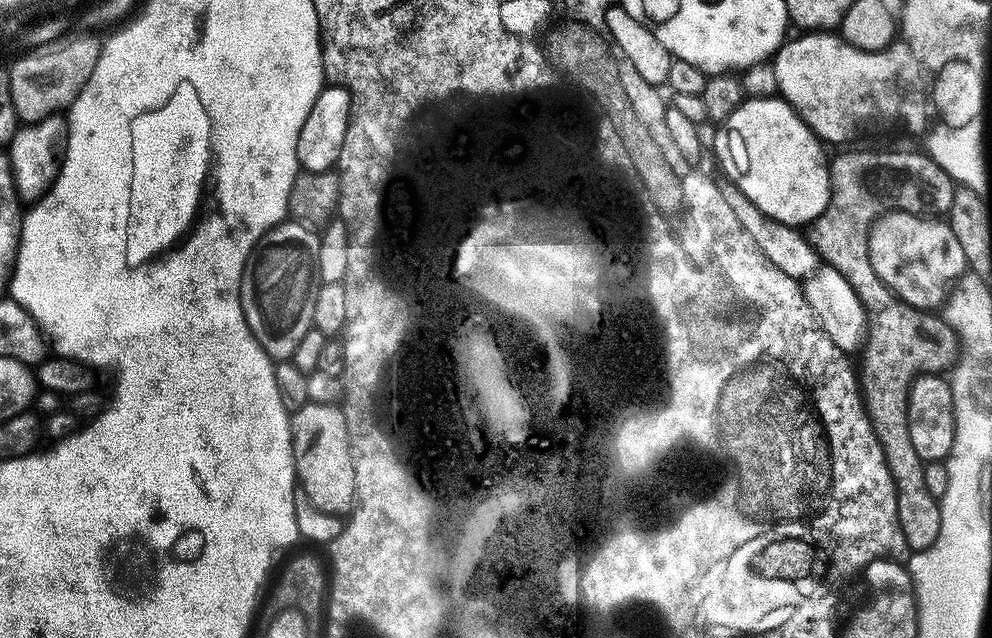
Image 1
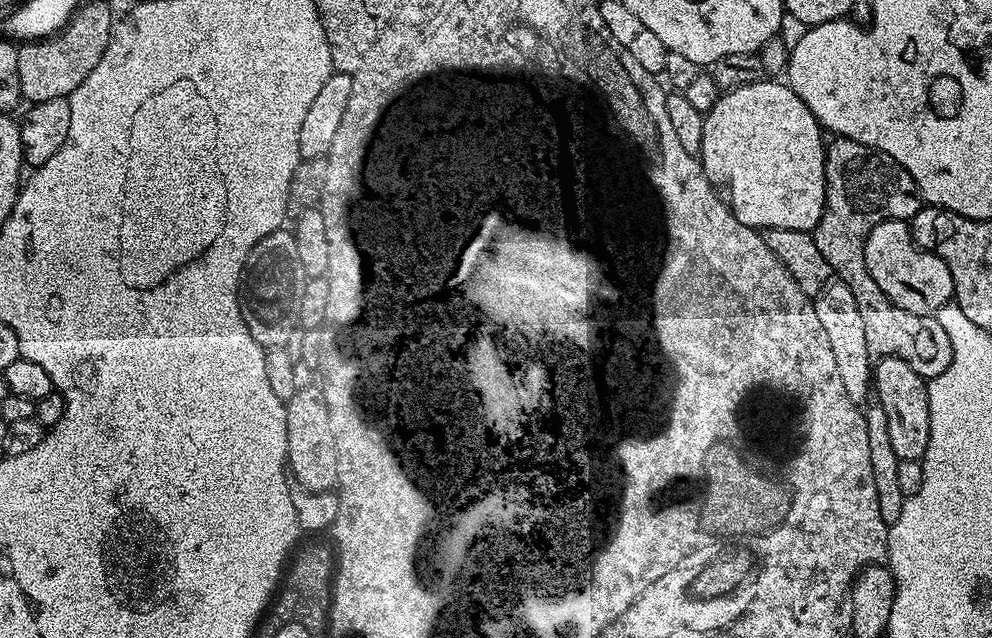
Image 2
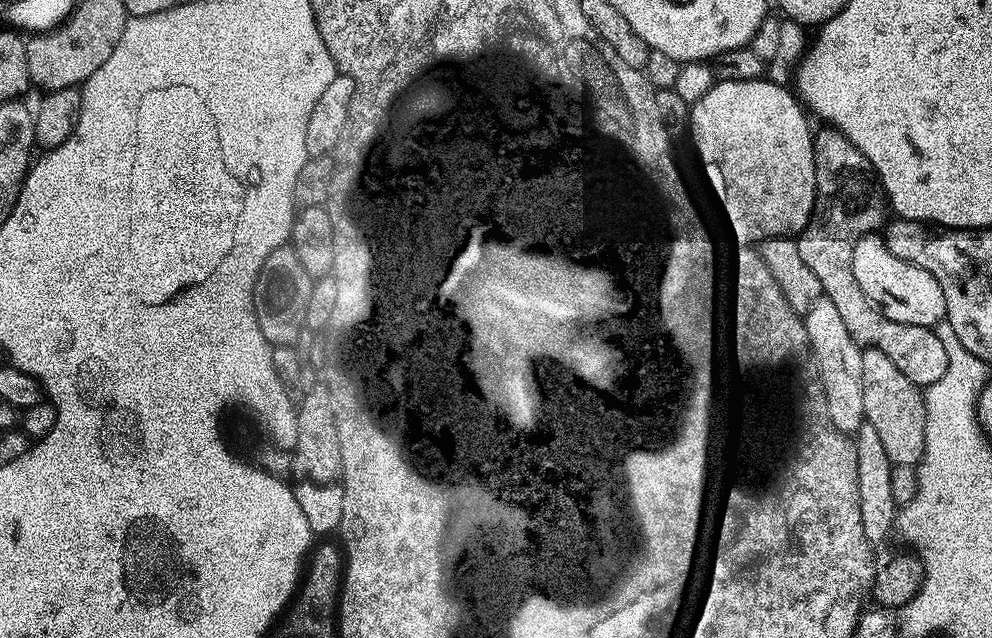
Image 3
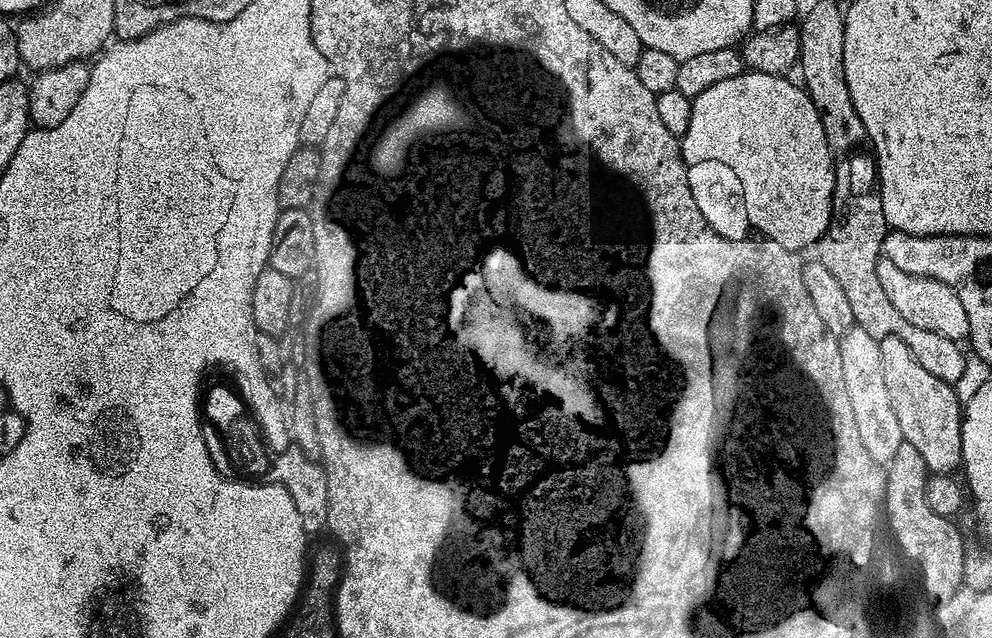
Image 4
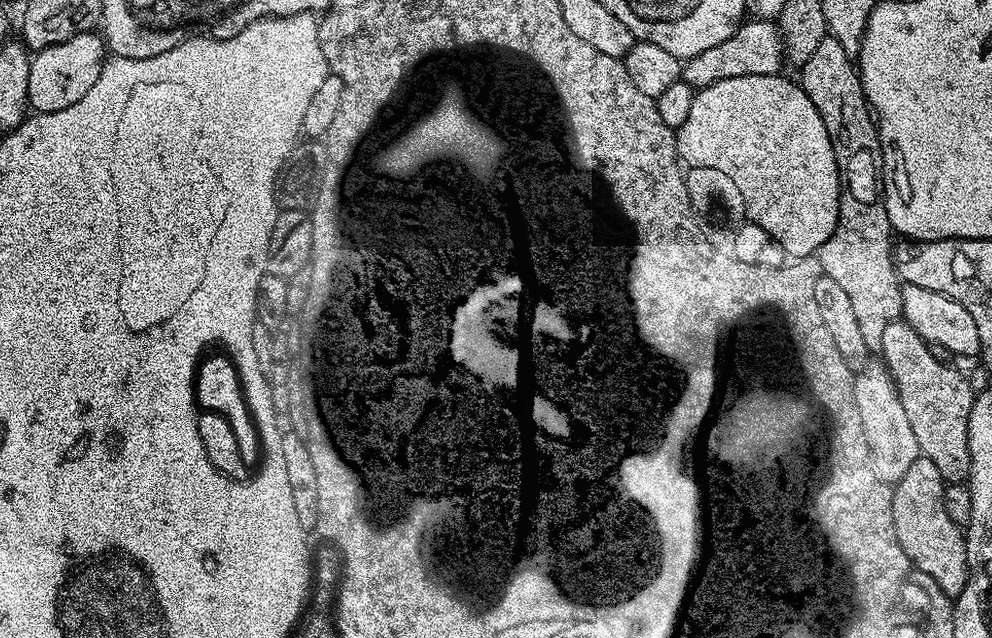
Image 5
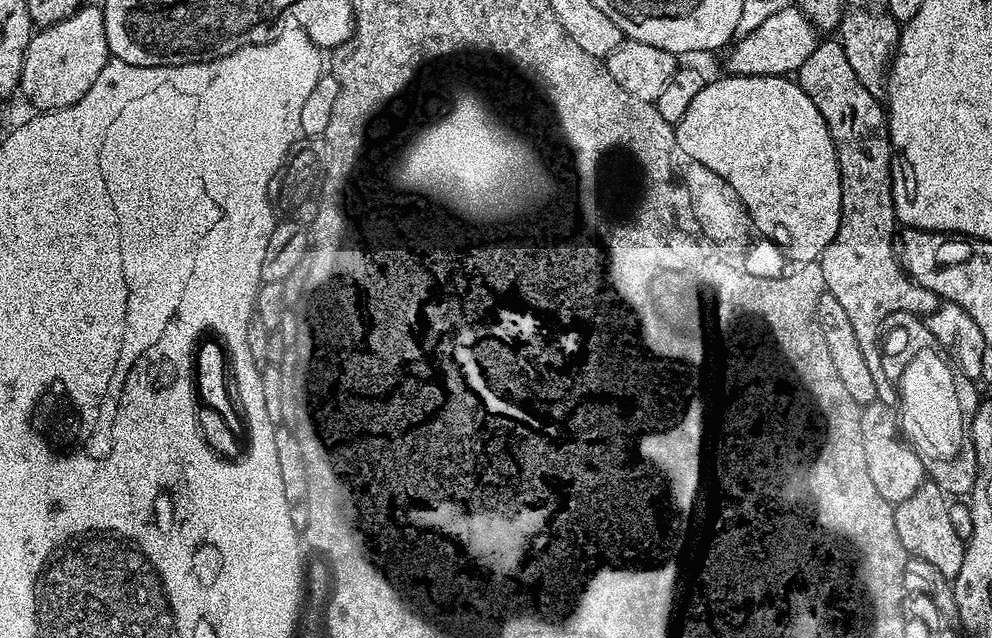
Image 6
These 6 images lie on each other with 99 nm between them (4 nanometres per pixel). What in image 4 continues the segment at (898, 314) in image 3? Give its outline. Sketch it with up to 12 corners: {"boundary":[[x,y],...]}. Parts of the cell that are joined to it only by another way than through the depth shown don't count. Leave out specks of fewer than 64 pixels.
{"boundary":[[881,258],[878,282],[894,310],[957,342],[970,322],[958,294]]}

